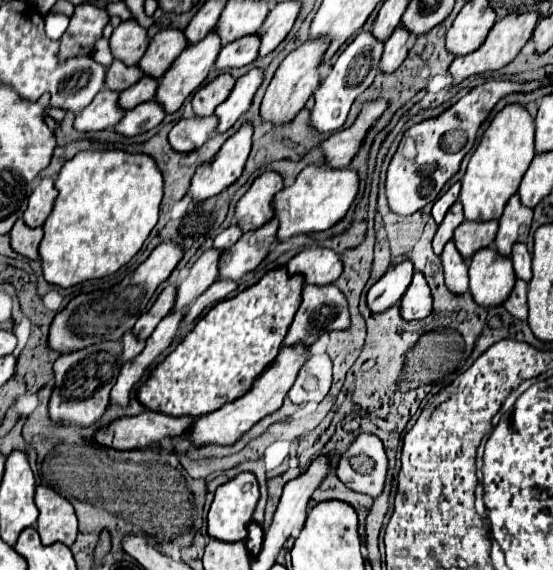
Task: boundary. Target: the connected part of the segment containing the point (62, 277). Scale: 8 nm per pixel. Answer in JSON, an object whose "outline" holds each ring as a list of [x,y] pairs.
{"outline":[[[81,151],[67,161],[55,181],[59,191],[53,211],[43,225],[43,241],[39,243],[39,257],[43,277],[57,287],[73,287],[89,279],[103,279],[113,275],[119,267],[131,261],[141,249],[157,223],[159,203],[163,199],[163,175],[149,155],[127,155],[123,151]]]}

